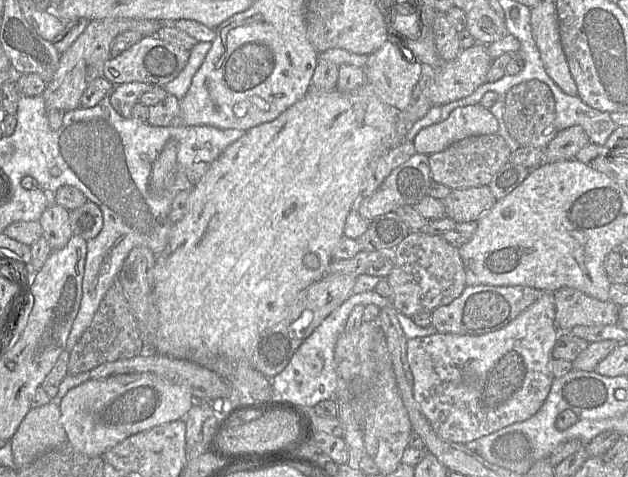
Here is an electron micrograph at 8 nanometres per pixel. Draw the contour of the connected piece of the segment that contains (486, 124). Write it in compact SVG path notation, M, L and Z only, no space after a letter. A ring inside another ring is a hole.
M480 104L455 108L447 119L422 128L414 137L415 151L430 155L471 136L498 133L499 124L490 110Z

